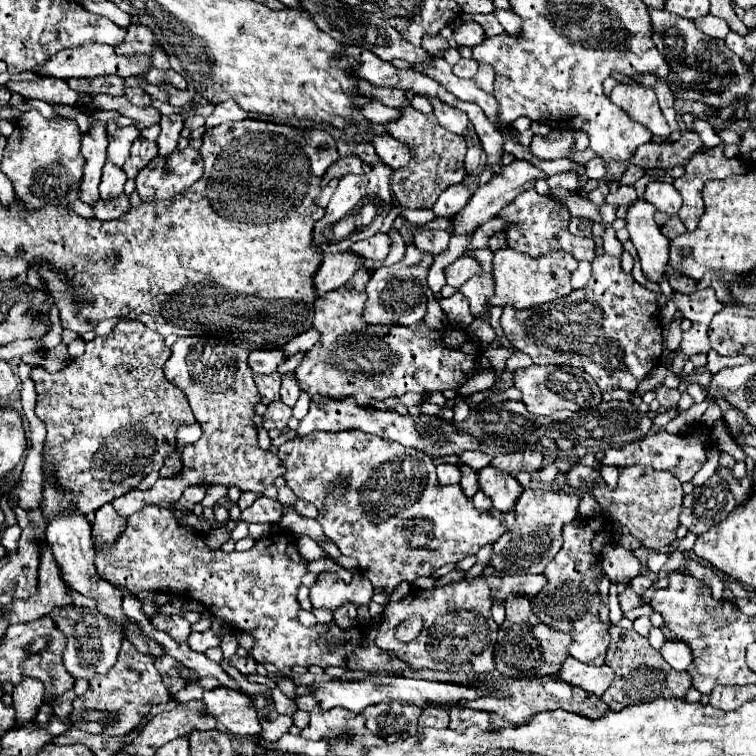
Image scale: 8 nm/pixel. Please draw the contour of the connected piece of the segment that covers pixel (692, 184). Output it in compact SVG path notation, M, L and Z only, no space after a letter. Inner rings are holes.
M717 145L717 147L711 147L711 149L699 151L697 155L693 155L693 157L687 161L685 173L673 181L675 189L679 191L683 199L679 217L681 217L683 225L687 227L687 231L693 231L693 229L697 227L697 223L699 223L699 217L703 215L705 205L703 205L703 195L701 195L701 191L703 191L703 187L705 187L707 181L711 181L711 179L725 179L725 177L729 177L729 175L737 175L737 173L745 173L745 171L755 169L755 165L753 165L751 161L747 163L747 161L743 161L741 157L733 157L733 159L725 157L723 149L725 149L725 145Z

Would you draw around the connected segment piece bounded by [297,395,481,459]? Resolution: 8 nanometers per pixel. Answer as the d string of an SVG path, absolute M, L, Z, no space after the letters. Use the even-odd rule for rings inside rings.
M311 397L311 407L305 419L301 419L297 435L307 435L311 431L345 431L345 429L361 429L373 435L379 435L383 439L393 439L401 445L413 447L417 451L429 453L429 457L445 457L445 455L461 455L463 451L477 451L481 449L481 441L477 437L469 437L469 433L457 433L455 421L445 421L439 415L427 415L427 427L419 427L423 421L423 415L399 415L393 411L381 411L381 409L363 409L353 401L353 397L345 399L333 399L333 397ZM447 427L447 435L445 435Z

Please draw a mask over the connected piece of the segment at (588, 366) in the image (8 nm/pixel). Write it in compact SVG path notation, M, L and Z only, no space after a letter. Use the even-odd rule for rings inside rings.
M597 255L591 267L589 283L567 297L525 311L503 307L505 339L527 353L535 365L579 367L597 381L601 391L635 391L663 353L657 295L627 275L617 257Z

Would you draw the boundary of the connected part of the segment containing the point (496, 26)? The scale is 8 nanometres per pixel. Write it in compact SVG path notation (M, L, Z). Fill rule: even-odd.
M489 13L489 15L475 15L473 17L477 23L481 23L483 25L483 29L485 29L485 33L491 37L491 35L499 35L499 33L503 33L503 29L501 29L501 23L497 21L497 17L495 17L495 13Z

